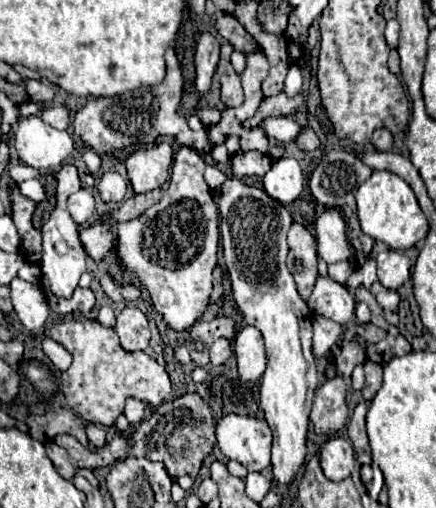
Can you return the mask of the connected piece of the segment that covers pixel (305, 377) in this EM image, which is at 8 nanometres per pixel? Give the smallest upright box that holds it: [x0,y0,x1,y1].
[218,151,318,484]

